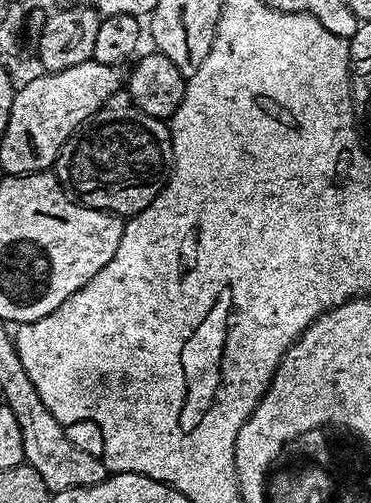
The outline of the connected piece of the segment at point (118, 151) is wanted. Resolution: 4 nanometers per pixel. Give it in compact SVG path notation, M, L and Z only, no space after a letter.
M127 92L113 94L61 146L55 173L72 197L109 214L138 214L169 180L173 168L173 136L170 127L155 116L147 116Z

